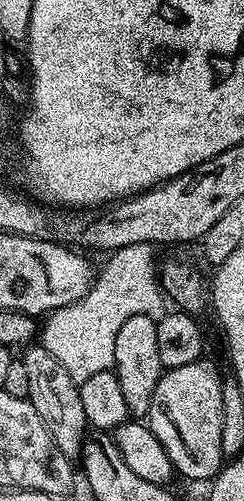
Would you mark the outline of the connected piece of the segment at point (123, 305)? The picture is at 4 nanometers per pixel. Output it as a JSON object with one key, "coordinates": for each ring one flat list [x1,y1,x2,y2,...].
{"coordinates":[[126,244,126,248,118,248,107,255,104,267,99,267,95,275,90,292,80,302,75,302,69,306,63,306,53,310,42,322,42,345,50,352,58,363,69,372,73,380,79,384,90,380,90,376,95,376,98,372,106,372,116,365,114,360,114,339,118,336,118,331,130,316,142,316,143,314,159,315,164,304,166,305,166,295,160,284,158,273,158,259,153,247,149,244]]}

